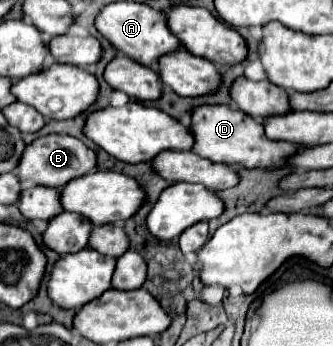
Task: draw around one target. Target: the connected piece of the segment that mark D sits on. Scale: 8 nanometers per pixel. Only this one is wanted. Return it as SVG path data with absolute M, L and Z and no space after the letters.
M203 104L195 106L189 112L189 130L195 138L193 152L219 164L233 164L241 162L245 168L269 168L269 166L283 166L285 158L291 156L297 146L287 142L269 140L263 132L263 124L241 110L235 110L227 104Z

